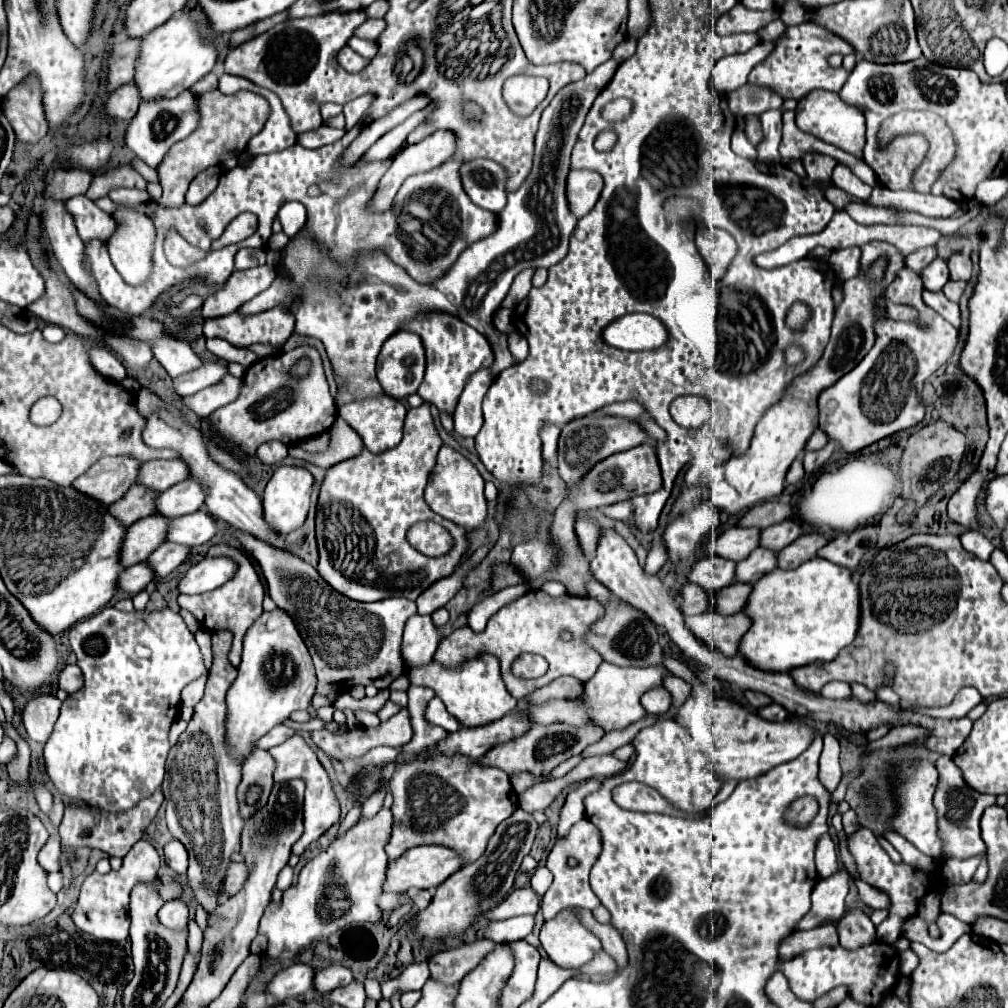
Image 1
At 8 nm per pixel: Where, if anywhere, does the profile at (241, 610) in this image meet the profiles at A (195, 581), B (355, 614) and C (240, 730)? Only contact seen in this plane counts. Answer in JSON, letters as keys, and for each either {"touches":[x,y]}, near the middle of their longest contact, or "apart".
{"A":{"touches":[223,583]},"B":{"touches":[246,553]},"C":{"touches":[244,636]}}

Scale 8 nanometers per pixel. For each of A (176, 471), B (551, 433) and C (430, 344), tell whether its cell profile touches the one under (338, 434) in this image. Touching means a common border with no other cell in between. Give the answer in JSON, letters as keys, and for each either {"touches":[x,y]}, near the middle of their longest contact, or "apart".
{"A":"apart","B":"apart","C":"apart"}

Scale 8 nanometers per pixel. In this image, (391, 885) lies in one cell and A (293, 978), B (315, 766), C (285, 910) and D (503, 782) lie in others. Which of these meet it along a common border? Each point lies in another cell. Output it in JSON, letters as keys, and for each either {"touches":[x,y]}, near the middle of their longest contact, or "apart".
{"A":"apart","B":"apart","C":{"touches":[384,875]},"D":{"touches":[432,844]}}

